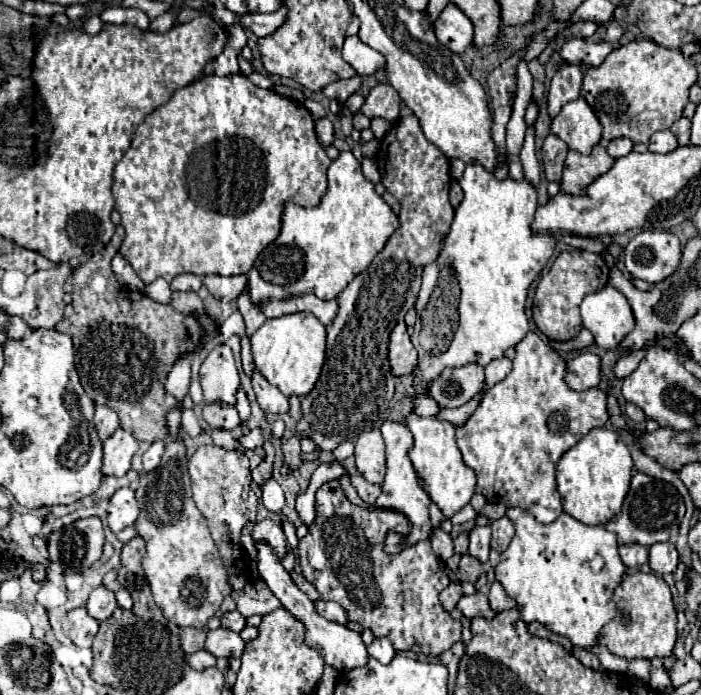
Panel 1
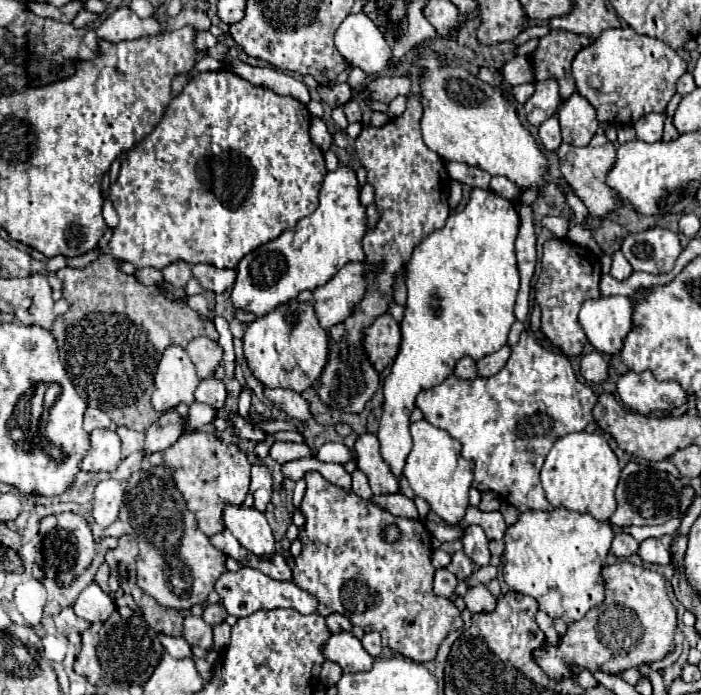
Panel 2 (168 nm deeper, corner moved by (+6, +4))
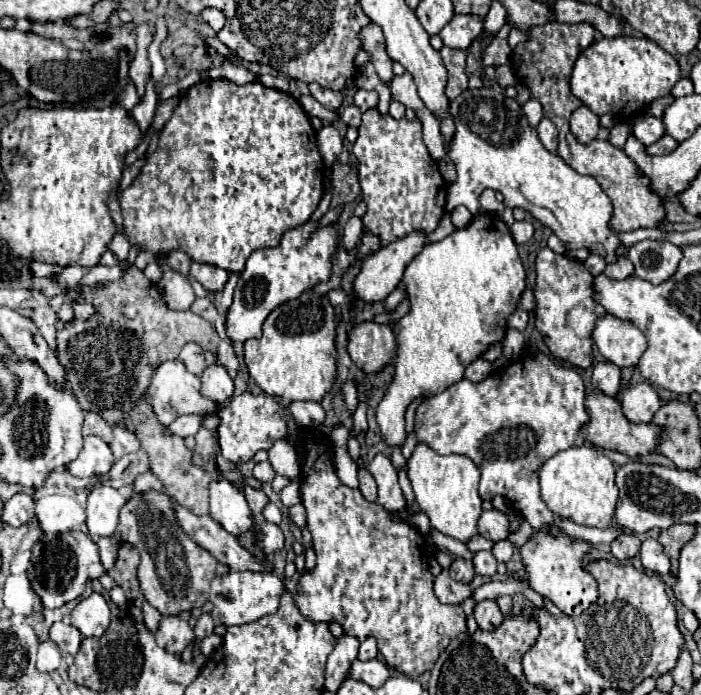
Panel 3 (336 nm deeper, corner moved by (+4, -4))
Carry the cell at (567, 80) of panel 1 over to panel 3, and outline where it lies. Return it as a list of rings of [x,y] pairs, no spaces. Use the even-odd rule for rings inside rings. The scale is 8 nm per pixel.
[[[530,98],[524,106],[522,106],[526,118],[528,118],[528,124],[532,128],[536,128],[540,124],[540,120],[544,118],[544,112],[542,112],[542,104],[536,100],[536,98]]]

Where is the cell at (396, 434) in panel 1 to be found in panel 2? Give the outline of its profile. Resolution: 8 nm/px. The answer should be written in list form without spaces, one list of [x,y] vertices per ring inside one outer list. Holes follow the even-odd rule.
[[[474,188],[466,208],[450,214],[444,228],[414,248],[406,266],[408,300],[400,322],[404,336],[390,374],[384,378],[384,414],[378,430],[380,452],[394,476],[402,474],[412,448],[408,420],[418,392],[448,378],[462,356],[480,360],[506,344],[510,326],[516,322],[514,302],[520,288],[514,256],[518,228],[520,216],[512,202],[490,190]]]

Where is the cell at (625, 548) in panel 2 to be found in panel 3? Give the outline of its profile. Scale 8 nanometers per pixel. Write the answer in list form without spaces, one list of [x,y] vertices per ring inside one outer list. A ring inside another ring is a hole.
[[[622,534],[620,538],[616,538],[614,542],[612,542],[612,554],[620,560],[620,562],[624,562],[624,560],[630,560],[630,558],[634,558],[638,552],[640,552],[640,540],[638,540],[638,536],[634,536],[634,534]]]

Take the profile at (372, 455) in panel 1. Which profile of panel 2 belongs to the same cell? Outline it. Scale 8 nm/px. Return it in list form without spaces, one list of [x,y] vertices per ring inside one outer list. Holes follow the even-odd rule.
[[[364,434],[356,442],[358,468],[368,476],[374,496],[396,494],[398,478],[390,472],[390,466],[380,456],[380,442],[374,434]]]

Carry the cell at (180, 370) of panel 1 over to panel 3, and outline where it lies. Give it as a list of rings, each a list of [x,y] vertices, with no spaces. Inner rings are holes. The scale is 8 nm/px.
[[[166,360],[158,366],[152,384],[148,388],[148,398],[152,404],[152,410],[158,418],[160,424],[168,426],[172,424],[176,418],[184,416],[184,414],[198,414],[198,416],[208,416],[208,414],[216,414],[218,412],[218,404],[212,400],[204,400],[204,396],[200,396],[200,378],[194,376],[192,372],[188,372],[188,368],[184,366],[182,360]]]

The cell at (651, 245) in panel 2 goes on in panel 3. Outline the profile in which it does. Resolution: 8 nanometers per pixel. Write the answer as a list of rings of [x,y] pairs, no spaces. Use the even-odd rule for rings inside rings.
[[[644,240],[630,248],[628,258],[632,260],[638,278],[650,284],[662,284],[674,276],[678,262],[682,260],[682,248],[668,240]]]

